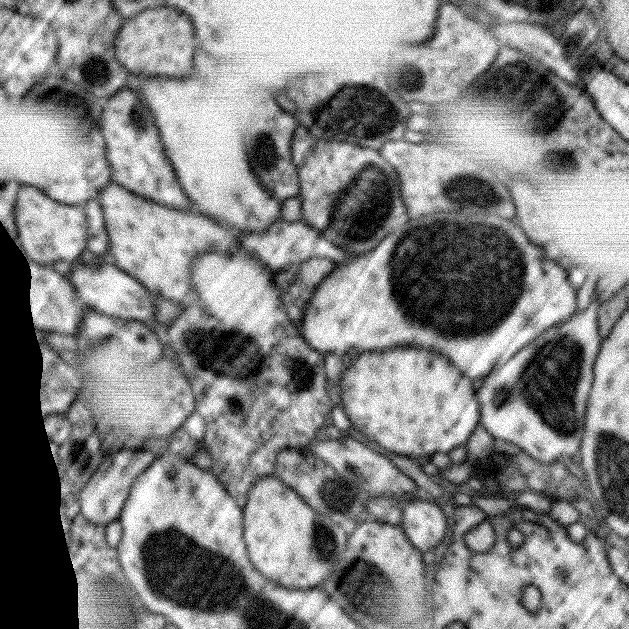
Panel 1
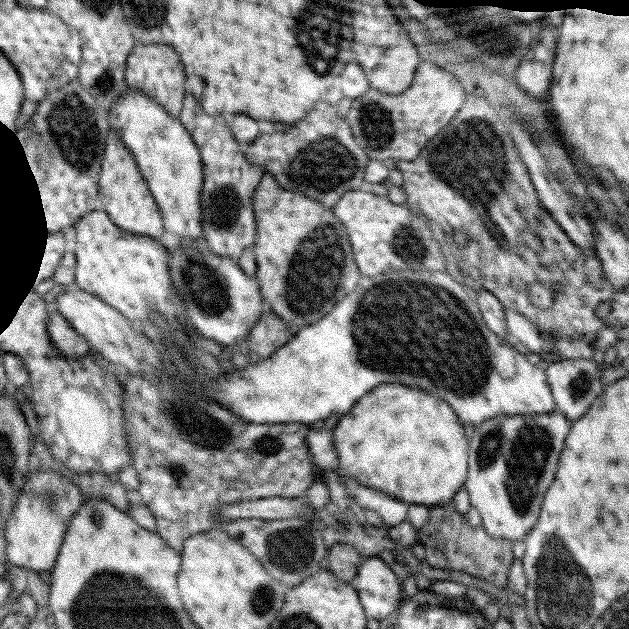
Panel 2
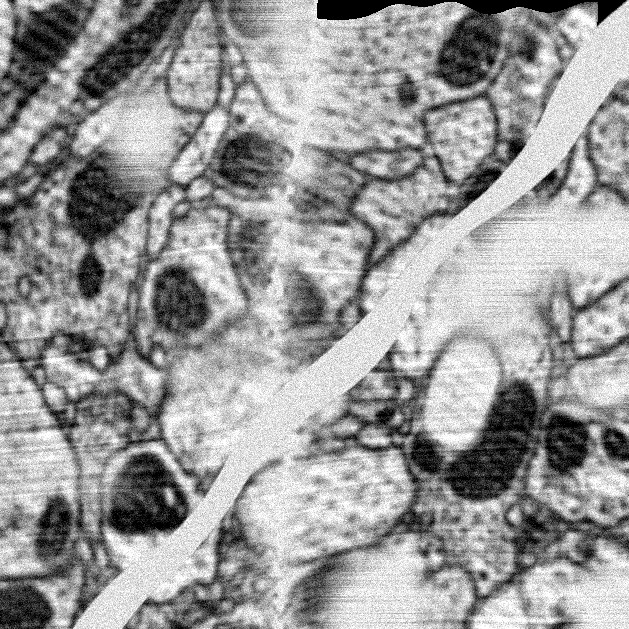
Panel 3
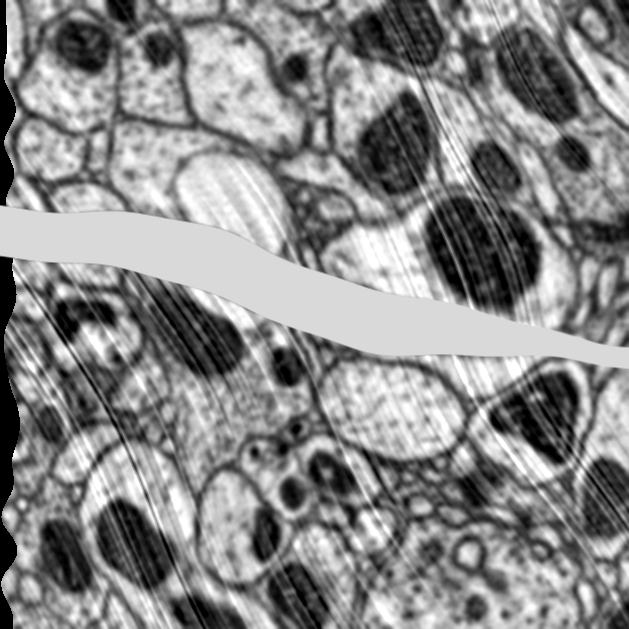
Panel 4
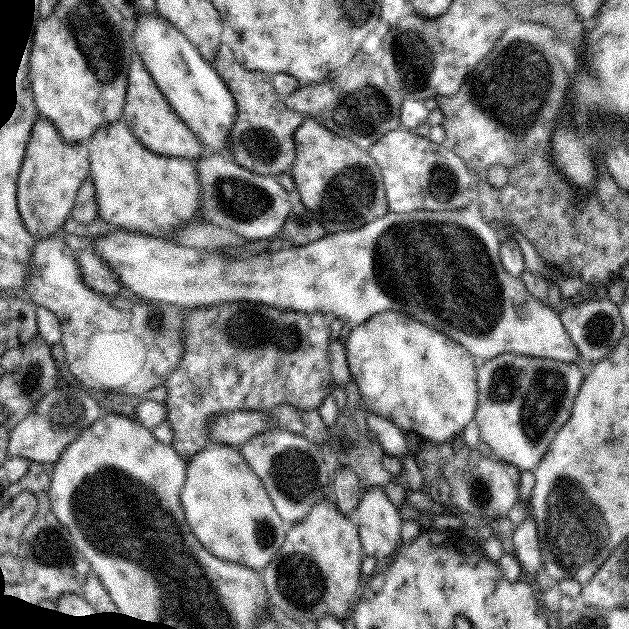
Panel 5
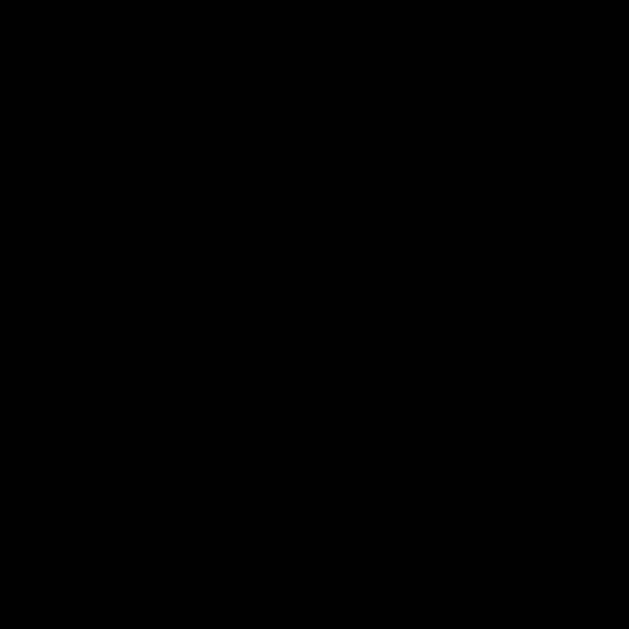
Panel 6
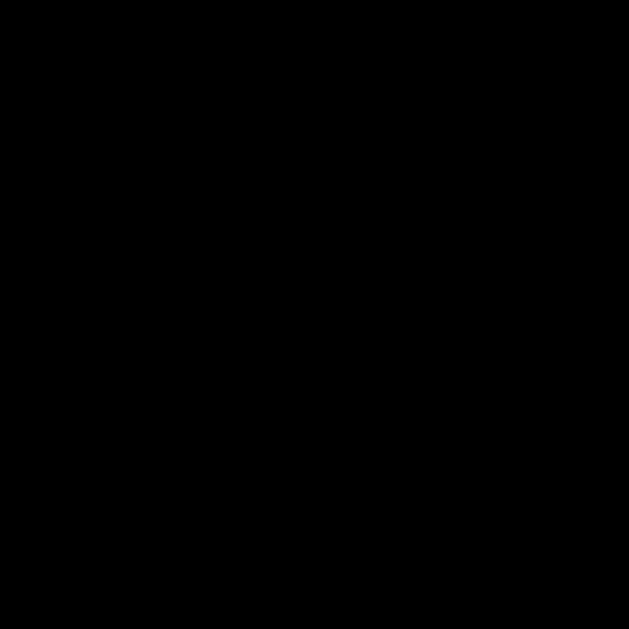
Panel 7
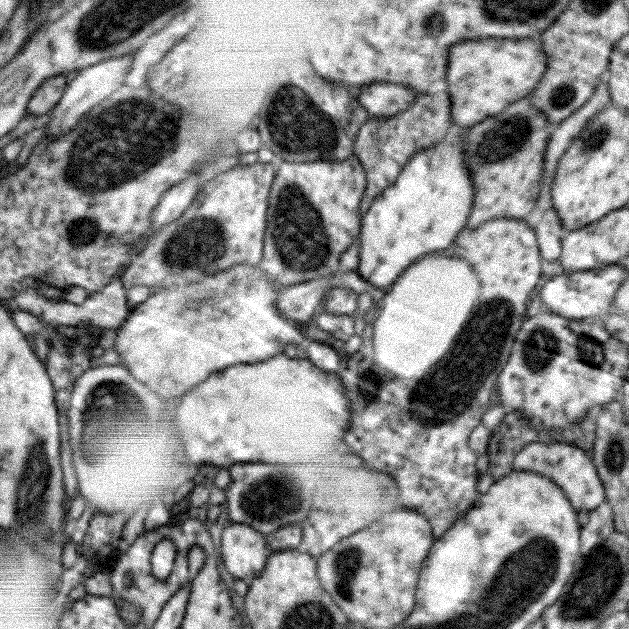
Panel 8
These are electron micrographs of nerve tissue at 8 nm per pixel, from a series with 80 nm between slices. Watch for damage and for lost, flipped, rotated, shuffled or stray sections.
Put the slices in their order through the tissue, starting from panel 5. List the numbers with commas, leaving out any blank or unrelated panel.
5, 2, 1, 4, 8, 3

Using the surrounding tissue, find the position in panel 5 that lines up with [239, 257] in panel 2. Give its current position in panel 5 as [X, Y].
[281, 177]

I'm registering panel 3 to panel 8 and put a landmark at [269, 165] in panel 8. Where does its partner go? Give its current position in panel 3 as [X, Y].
[225, 205]

